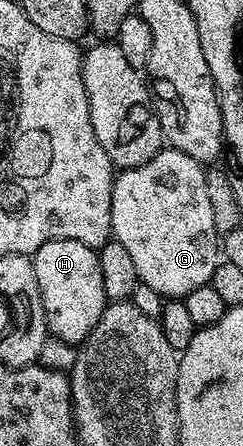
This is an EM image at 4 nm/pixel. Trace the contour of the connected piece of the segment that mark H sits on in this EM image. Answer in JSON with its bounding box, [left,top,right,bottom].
[33,239,107,345]

